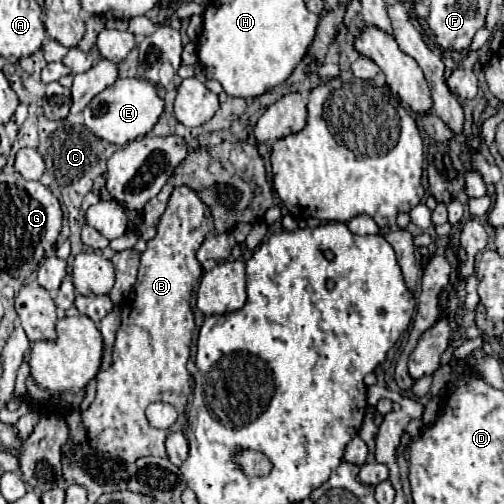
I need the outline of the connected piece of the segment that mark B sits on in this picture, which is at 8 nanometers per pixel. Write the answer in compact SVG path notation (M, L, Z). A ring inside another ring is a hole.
M177 186L171 192L169 204L159 218L157 234L153 240L147 242L147 250L141 254L141 266L137 274L137 282L133 286L133 300L129 300L131 308L123 310L121 326L115 334L113 346L113 362L107 370L99 370L97 374L97 396L91 406L81 412L83 426L87 430L87 442L95 450L103 452L117 452L127 462L133 462L141 456L161 456L165 458L165 438L171 432L177 432L185 426L185 404L191 394L191 374L187 372L187 360L191 350L191 336L195 330L195 318L191 310L191 292L193 286L199 282L203 268L195 258L205 236L213 232L213 216L209 208L201 202L201 198L187 186ZM151 402L169 402L177 408L179 418L169 430L153 428L145 418L145 408Z

